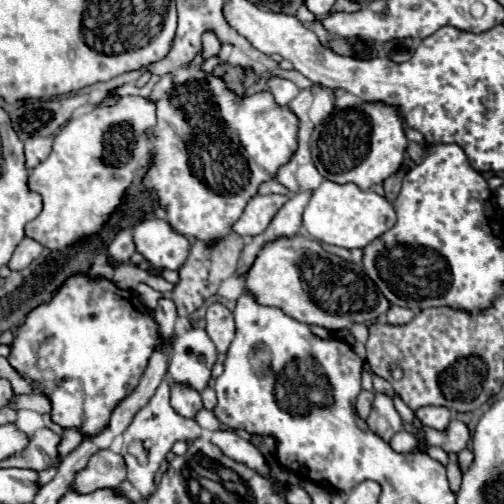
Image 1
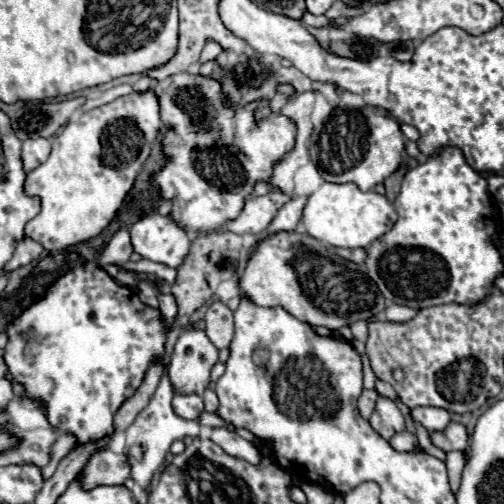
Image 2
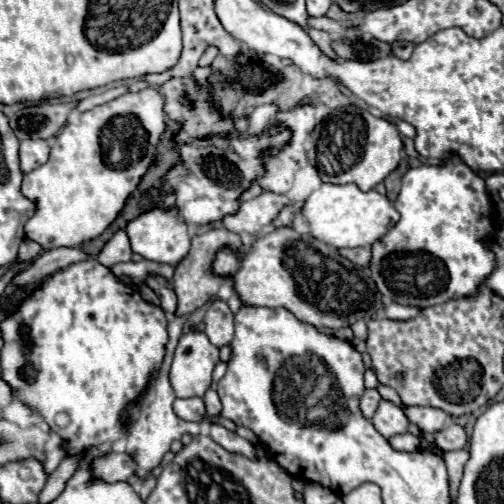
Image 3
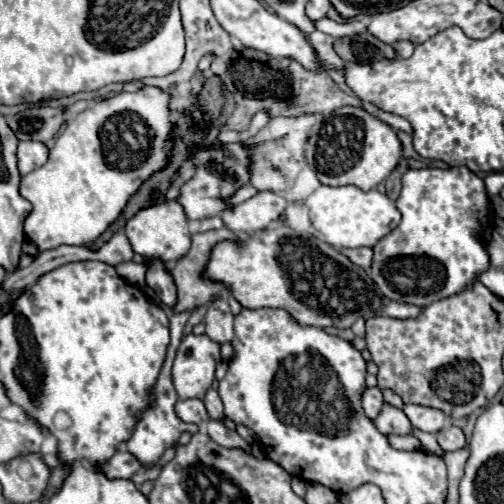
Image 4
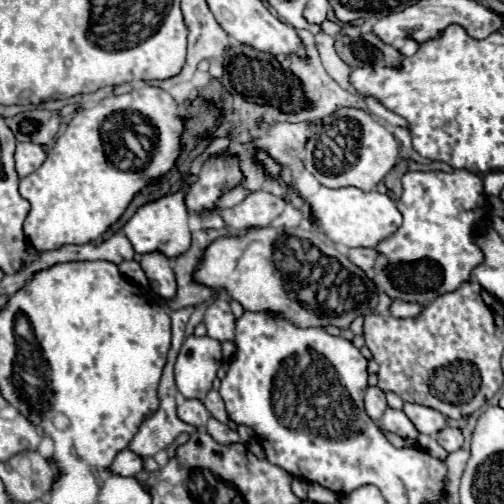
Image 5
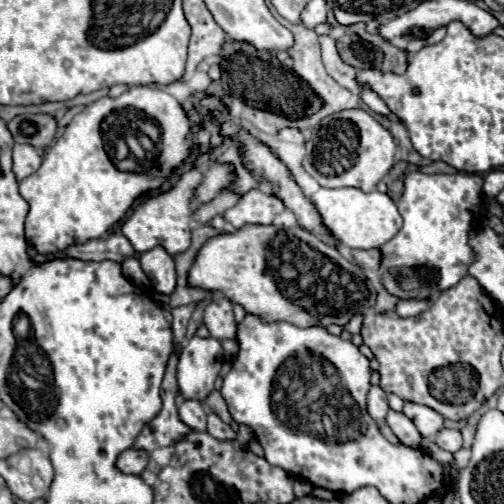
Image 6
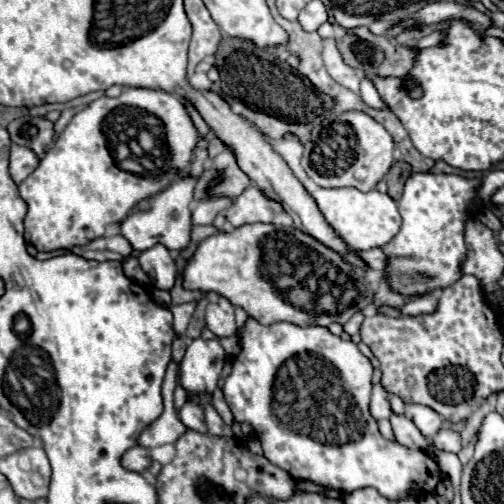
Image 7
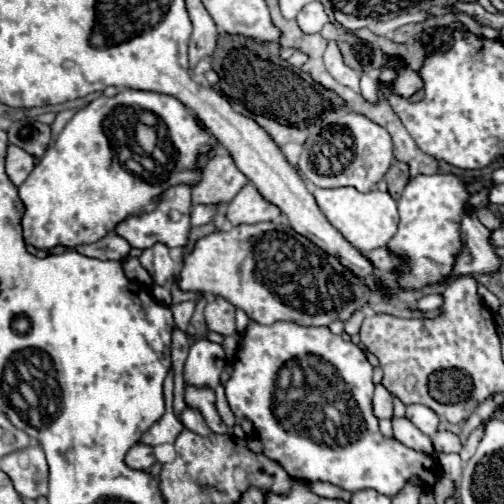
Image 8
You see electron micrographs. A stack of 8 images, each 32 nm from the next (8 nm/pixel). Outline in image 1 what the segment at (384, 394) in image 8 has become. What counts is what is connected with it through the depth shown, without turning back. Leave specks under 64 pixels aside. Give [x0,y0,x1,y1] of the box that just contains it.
[356,390,374,418]

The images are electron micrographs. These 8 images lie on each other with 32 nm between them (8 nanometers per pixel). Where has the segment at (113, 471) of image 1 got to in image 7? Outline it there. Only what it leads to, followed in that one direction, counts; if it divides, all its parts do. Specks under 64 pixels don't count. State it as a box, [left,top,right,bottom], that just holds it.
[120,446,150,472]

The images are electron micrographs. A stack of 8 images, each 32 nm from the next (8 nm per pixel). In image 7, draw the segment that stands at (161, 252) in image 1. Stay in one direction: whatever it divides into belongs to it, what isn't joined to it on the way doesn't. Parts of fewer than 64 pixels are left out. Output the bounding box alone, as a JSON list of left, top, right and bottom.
[120,88,212,252]

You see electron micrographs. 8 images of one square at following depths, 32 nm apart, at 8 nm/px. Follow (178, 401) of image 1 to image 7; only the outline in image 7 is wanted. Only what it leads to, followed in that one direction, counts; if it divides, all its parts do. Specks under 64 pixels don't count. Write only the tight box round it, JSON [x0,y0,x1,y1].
[180,400,208,432]

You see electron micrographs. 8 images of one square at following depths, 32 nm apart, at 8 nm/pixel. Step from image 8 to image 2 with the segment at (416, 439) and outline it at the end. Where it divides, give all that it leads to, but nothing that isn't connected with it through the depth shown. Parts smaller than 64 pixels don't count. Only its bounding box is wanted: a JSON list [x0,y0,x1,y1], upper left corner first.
[368,396,406,440]

